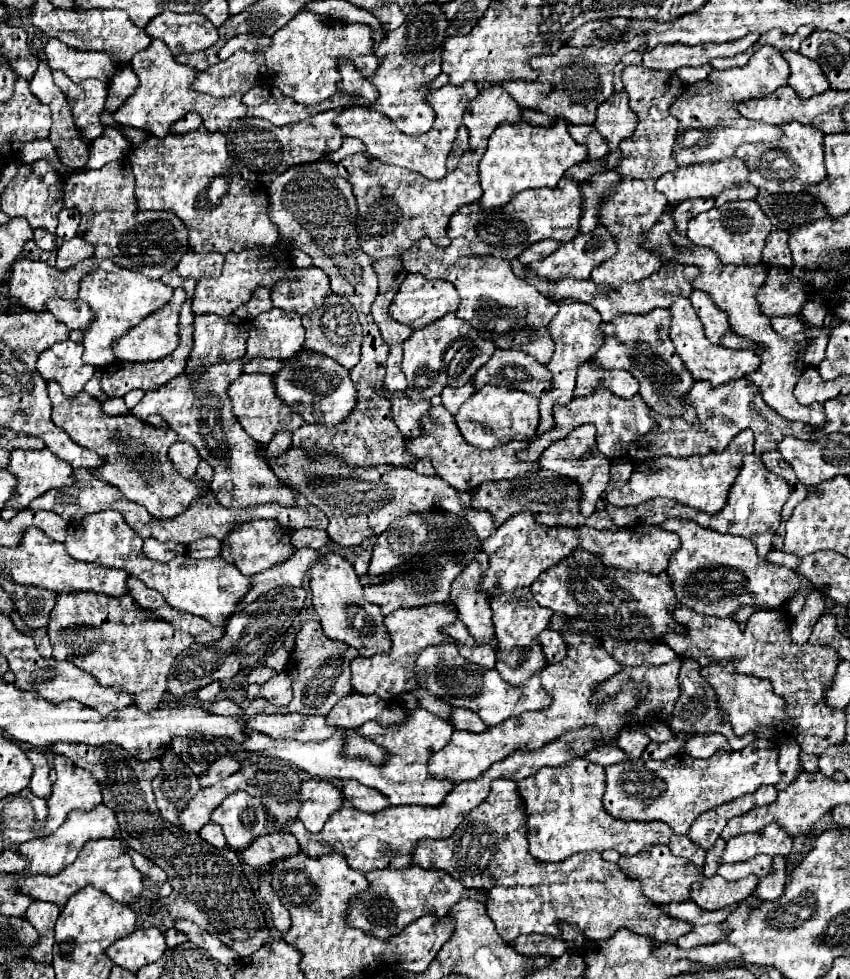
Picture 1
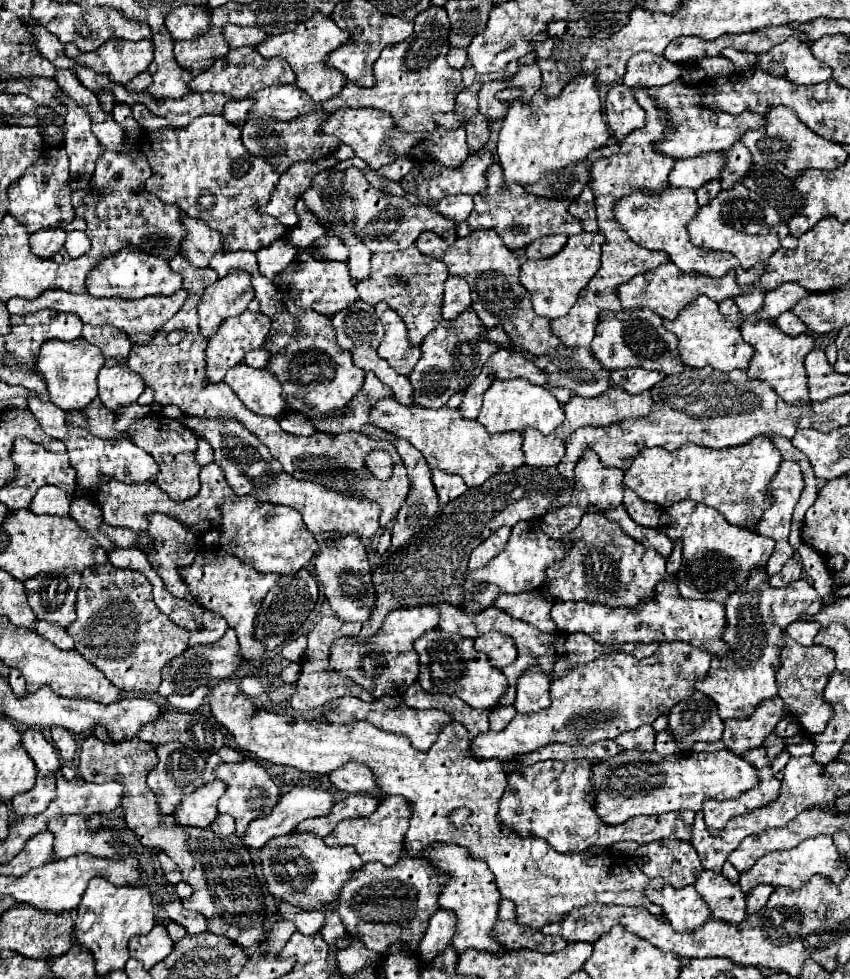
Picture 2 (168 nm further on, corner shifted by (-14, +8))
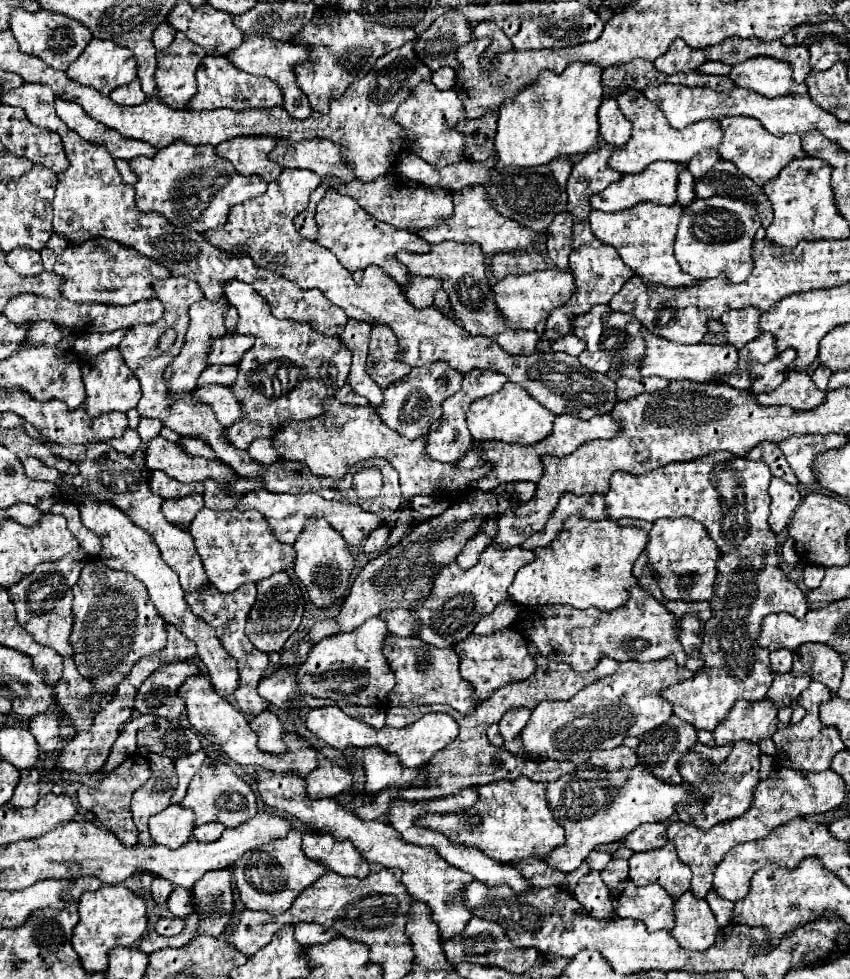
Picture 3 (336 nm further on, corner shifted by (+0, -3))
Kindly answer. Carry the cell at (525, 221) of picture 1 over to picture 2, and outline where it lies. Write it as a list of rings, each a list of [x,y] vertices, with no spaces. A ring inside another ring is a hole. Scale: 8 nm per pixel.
[[[494,163],[488,169],[486,195],[474,197],[474,209],[472,209],[470,217],[456,225],[456,233],[458,233],[458,237],[466,237],[474,229],[496,229],[496,233],[500,235],[500,239],[504,241],[504,245],[510,251],[520,251],[544,235],[582,233],[582,223],[578,221],[578,217],[572,217],[568,211],[570,205],[572,205],[572,199],[568,199],[564,203],[564,201],[556,201],[556,199],[548,199],[548,197],[534,197],[534,195],[526,193],[524,187],[520,187],[520,185],[514,185],[510,191],[504,191],[502,189],[502,167],[498,163]]]

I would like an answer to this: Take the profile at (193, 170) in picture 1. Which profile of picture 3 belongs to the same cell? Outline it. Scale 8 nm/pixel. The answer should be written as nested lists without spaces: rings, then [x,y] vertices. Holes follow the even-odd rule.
[[[174,142],[162,148],[154,158],[134,158],[130,168],[138,176],[136,208],[140,212],[162,214],[178,228],[192,228],[200,234],[224,226],[226,216],[234,204],[242,204],[266,192],[264,180],[258,176],[240,176],[228,160],[216,154],[212,146],[190,146],[186,142]]]

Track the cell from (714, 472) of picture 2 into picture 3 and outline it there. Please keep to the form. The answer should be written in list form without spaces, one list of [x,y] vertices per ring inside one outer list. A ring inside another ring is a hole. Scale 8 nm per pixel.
[[[712,452],[708,456],[690,460],[690,462],[674,462],[666,464],[654,472],[632,476],[626,472],[612,474],[610,490],[606,494],[606,512],[608,518],[620,520],[620,518],[640,518],[646,522],[656,522],[658,518],[680,518],[690,516],[692,520],[704,524],[708,530],[708,536],[714,540],[714,544],[720,550],[720,560],[716,562],[716,584],[714,584],[714,596],[712,596],[712,618],[706,622],[704,628],[704,642],[700,650],[700,658],[704,660],[704,668],[698,670],[698,674],[692,680],[684,680],[680,684],[674,684],[662,692],[666,700],[672,704],[672,714],[680,720],[686,720],[696,730],[714,730],[716,724],[724,720],[724,716],[730,712],[732,704],[738,698],[744,700],[762,700],[772,684],[772,672],[770,672],[770,652],[758,646],[758,634],[760,634],[760,622],[764,616],[772,612],[794,612],[796,618],[804,616],[808,610],[806,596],[788,576],[780,570],[780,558],[778,558],[778,544],[776,534],[768,526],[768,512],[770,512],[770,496],[768,496],[768,484],[770,484],[770,468],[764,462],[752,462],[740,456],[730,456],[728,452]]]

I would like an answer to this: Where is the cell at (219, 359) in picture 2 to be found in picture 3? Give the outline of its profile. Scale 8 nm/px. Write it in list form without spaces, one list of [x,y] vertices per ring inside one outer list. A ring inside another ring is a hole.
[[[226,334],[212,344],[212,352],[208,356],[208,364],[238,364],[242,354],[250,350],[254,344],[252,336]]]

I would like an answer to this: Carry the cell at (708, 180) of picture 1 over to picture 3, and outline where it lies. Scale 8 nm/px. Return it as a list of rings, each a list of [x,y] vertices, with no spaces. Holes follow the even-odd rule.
[[[652,162],[644,172],[638,174],[624,174],[618,182],[610,184],[600,194],[590,196],[590,206],[602,212],[622,212],[642,202],[656,202],[656,204],[676,204],[676,182],[682,164],[672,162]]]

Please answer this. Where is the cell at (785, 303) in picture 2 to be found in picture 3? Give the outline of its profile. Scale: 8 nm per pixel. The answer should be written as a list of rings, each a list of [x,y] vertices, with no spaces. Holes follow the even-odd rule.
[[[742,308],[742,310],[732,310],[726,312],[722,318],[722,326],[726,330],[724,336],[716,334],[706,334],[702,342],[716,342],[716,344],[732,344],[734,348],[744,348],[744,344],[756,340],[760,336],[758,320],[760,320],[760,310],[756,308]]]

